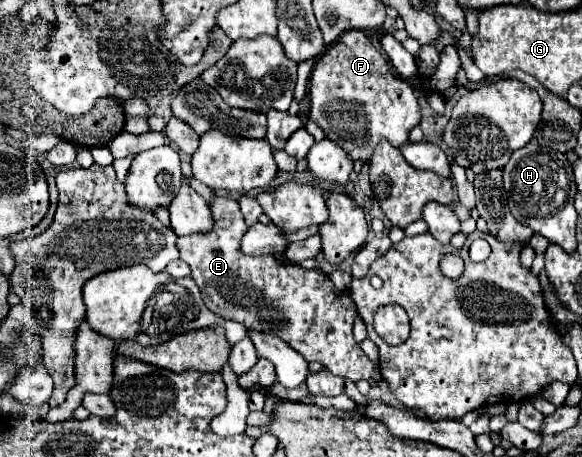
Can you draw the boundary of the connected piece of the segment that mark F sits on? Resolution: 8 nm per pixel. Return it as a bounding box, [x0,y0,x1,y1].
[309,31,421,163]

